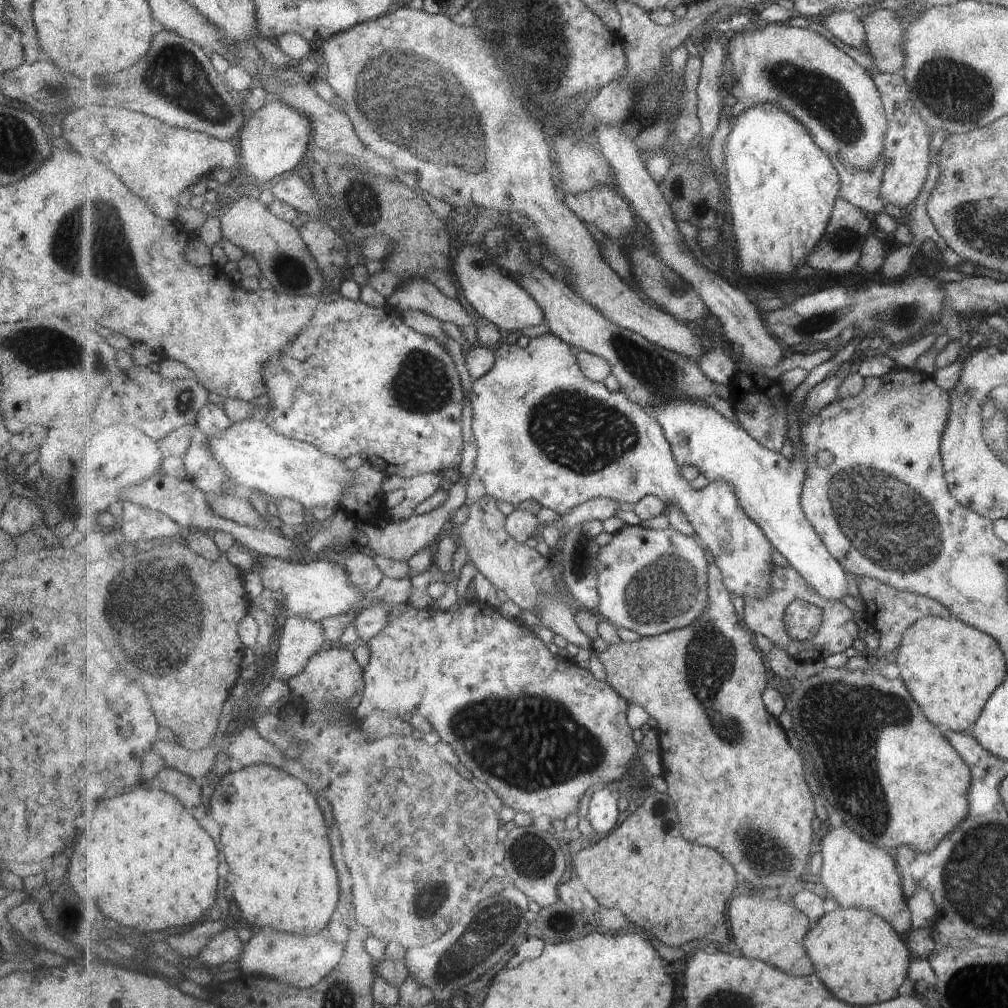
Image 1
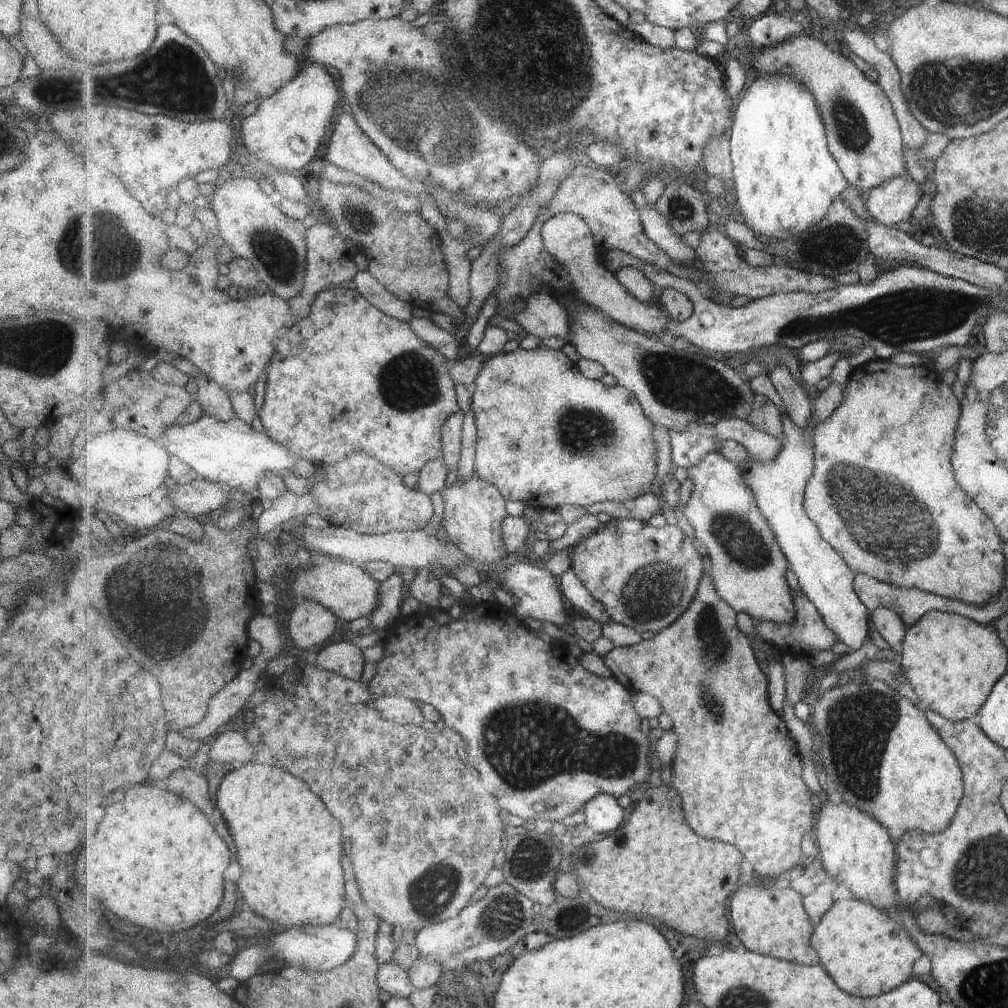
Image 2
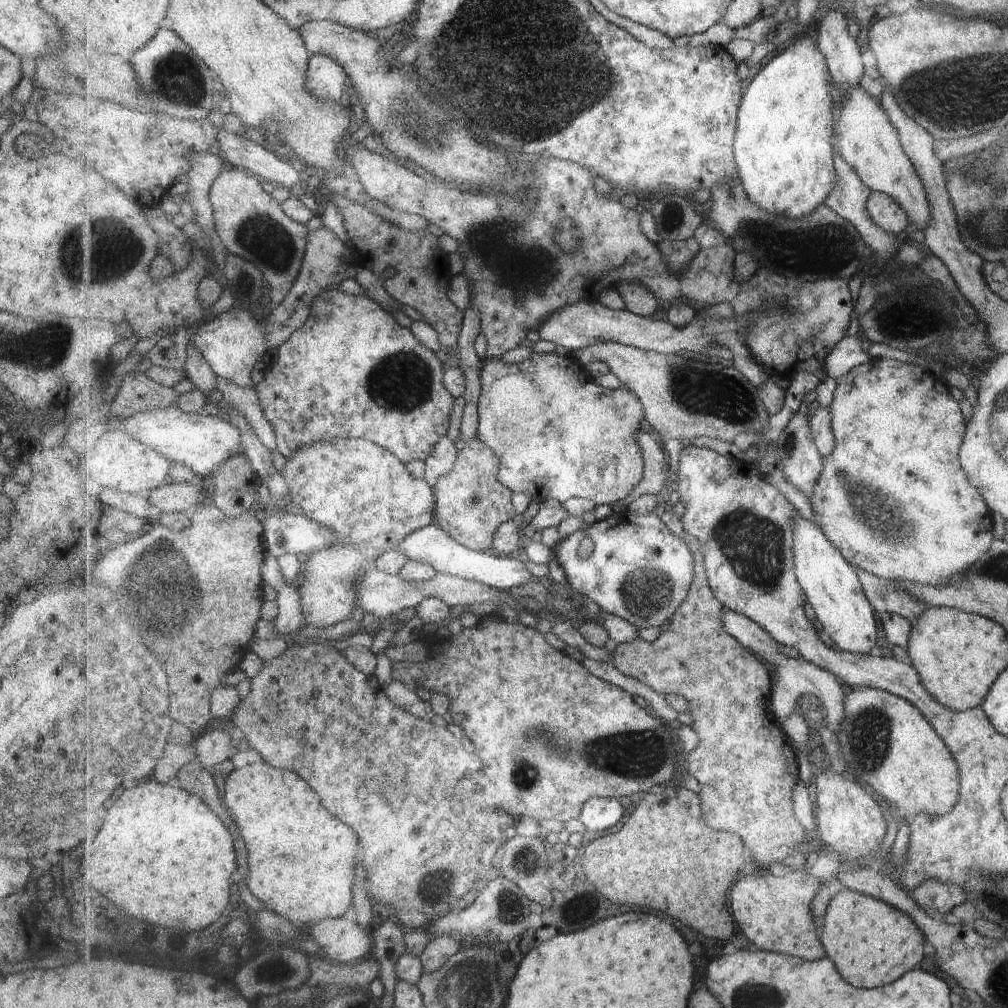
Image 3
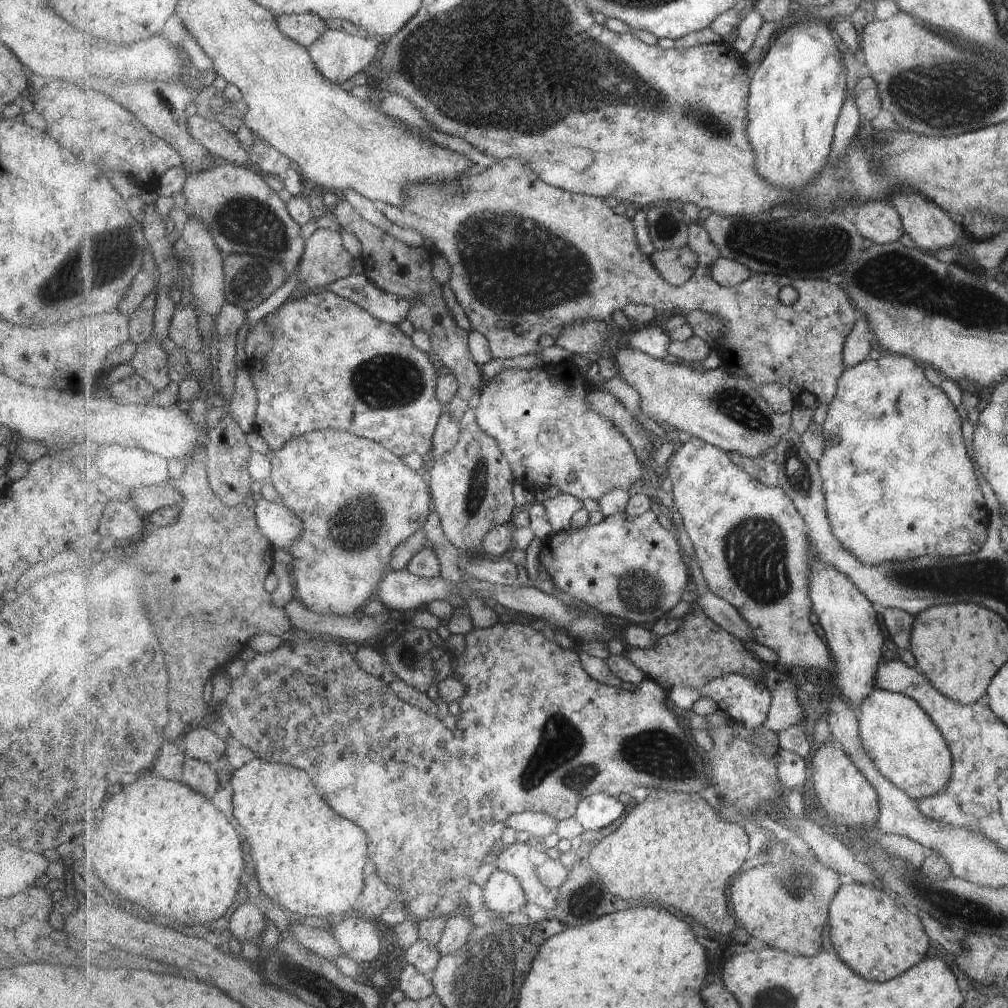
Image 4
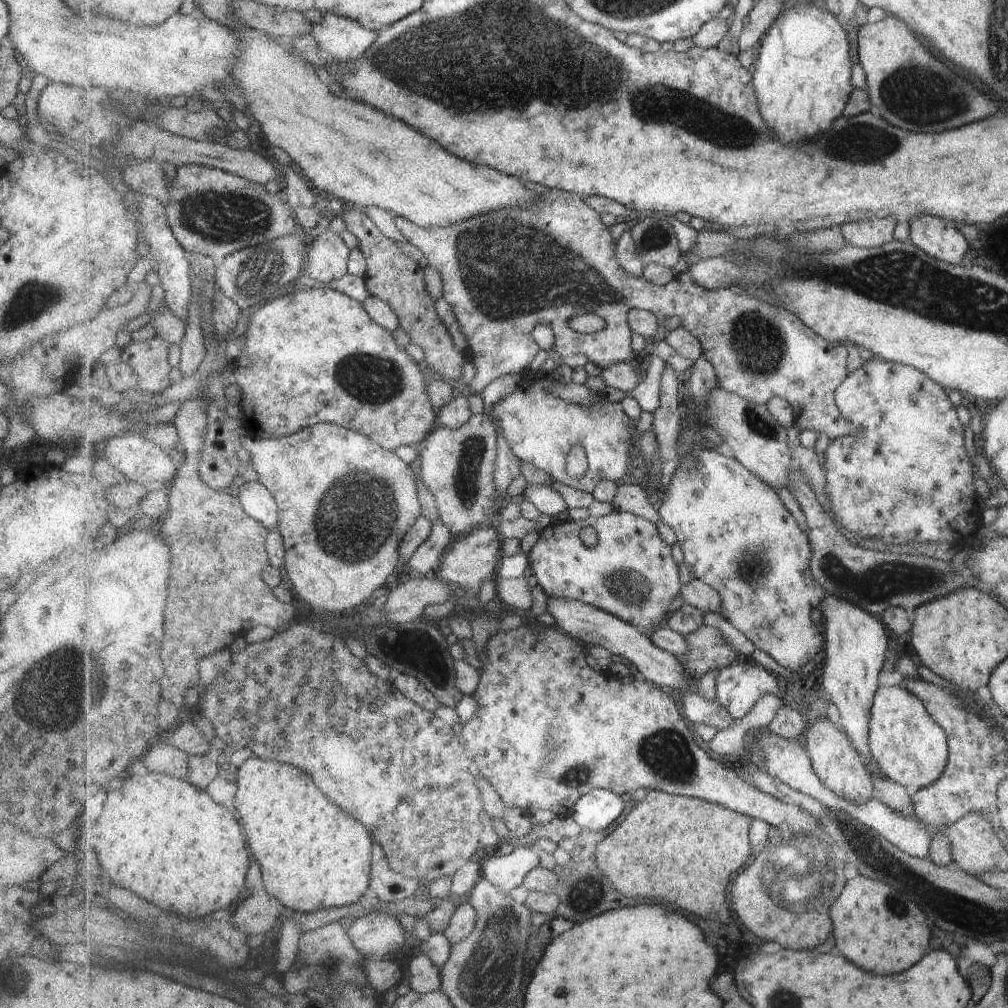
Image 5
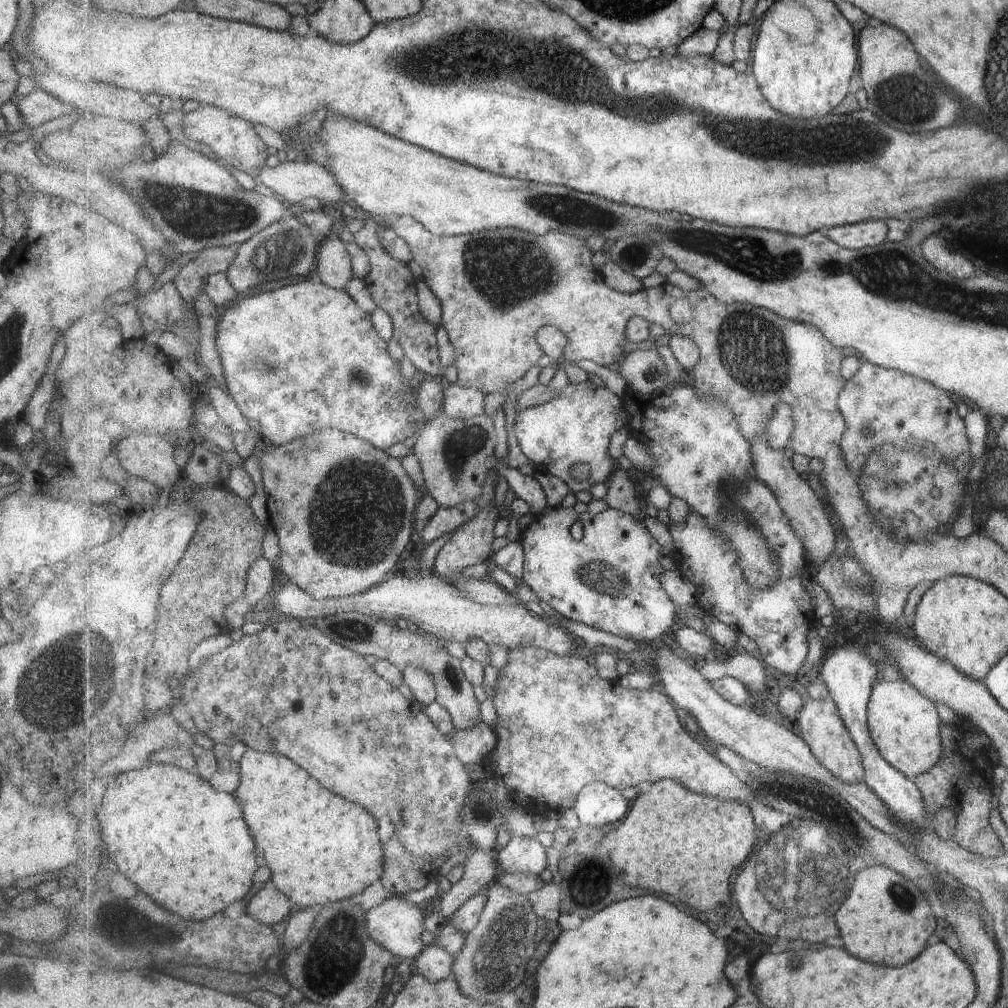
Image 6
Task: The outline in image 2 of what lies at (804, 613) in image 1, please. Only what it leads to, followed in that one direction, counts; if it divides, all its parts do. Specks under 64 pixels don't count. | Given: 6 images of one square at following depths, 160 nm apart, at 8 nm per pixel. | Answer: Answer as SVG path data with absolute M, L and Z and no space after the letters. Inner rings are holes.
M539 344L537 348L530 351L517 349L514 352L498 353L493 357L486 358L484 369L478 376L472 391L474 395L472 411L478 428L476 474L480 475L483 480L493 483L501 491L505 500L528 502L529 505L538 510L543 508L559 510L565 505L586 507L597 504L597 502L607 502L607 500L631 505L637 497L657 488L655 485L657 481L657 442L653 438L653 429L657 426L647 416L638 398L629 389L623 388L619 384L615 387L607 387L599 380L586 377L577 366L577 363L572 362L571 358L562 349L551 349ZM712 453L697 467L690 469L689 475L696 485L691 499L683 512L695 532L695 538L708 550L710 569L717 592L738 613L749 613L755 619L776 623L792 623L797 616L794 596L785 574L791 570L790 562L782 551L776 533L761 514L752 488L745 482L743 468L736 462L725 459L721 453Z

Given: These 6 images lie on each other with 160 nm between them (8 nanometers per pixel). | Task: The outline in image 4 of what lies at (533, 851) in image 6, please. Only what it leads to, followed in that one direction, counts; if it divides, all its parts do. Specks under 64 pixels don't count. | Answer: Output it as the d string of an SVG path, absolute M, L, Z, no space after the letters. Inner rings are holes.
M495 870L482 890L483 906L493 913L516 913L529 903L521 883L509 871Z

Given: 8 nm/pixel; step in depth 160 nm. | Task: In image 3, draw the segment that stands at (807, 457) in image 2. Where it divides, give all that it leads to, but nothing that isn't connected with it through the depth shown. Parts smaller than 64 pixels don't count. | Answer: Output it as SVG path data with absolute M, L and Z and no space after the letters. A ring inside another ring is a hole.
M795 512L791 520L795 534L797 579L805 588L805 595L809 596L816 619L835 647L841 648L843 652L867 656L873 651L873 644L877 640L877 624L873 618L873 606L865 595L855 568L835 550L836 546L811 520L799 512Z

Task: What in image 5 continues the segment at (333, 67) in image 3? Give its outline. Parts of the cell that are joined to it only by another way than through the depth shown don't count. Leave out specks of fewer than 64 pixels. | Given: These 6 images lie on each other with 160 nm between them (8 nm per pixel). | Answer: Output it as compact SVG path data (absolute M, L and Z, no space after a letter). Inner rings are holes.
M326 13L324 21L314 26L314 40L317 50L325 51L337 61L351 61L363 56L378 37L362 27L357 21Z

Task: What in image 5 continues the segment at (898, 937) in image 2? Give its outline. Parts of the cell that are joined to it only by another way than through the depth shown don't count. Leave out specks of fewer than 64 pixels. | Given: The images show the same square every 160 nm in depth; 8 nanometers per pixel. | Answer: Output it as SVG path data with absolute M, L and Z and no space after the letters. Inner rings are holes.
M859 874L843 882L841 900L832 906L837 946L847 960L877 976L903 972L927 950L929 926L921 908L904 892Z

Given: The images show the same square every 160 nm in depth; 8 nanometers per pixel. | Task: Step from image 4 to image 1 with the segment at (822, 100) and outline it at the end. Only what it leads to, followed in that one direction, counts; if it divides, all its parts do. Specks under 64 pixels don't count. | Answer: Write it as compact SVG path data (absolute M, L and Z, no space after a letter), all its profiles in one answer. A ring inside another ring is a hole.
M765 105L764 107L750 107L749 110L742 114L737 120L732 121L732 128L727 136L726 144L723 149L724 153L724 172L728 180L728 201L729 207L725 213L728 219L729 227L734 231L734 238L738 244L736 253L737 262L734 267L739 276L747 278L771 278L771 280L785 280L786 278L795 278L795 270L808 264L808 257L814 249L820 244L828 232L828 226L832 220L832 212L836 207L837 199L840 196L842 180L840 172L836 169L831 157L816 143L816 140L809 134L800 121L792 116L783 113L776 106Z

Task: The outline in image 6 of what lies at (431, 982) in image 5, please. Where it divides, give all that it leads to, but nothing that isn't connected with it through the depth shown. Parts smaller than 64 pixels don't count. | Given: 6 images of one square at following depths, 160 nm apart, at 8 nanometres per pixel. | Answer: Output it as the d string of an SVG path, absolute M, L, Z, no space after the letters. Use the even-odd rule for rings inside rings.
M433 942L412 962L412 967L431 982L445 981L453 978L453 963L456 958L457 956L452 955L449 950Z

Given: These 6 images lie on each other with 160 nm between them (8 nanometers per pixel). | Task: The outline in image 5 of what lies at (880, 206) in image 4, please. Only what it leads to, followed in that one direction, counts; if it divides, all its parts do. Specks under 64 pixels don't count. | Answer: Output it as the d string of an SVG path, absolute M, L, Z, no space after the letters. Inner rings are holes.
M889 217L881 220L857 221L854 223L845 223L843 236L851 245L861 248L878 247L885 243L895 240L895 222Z

